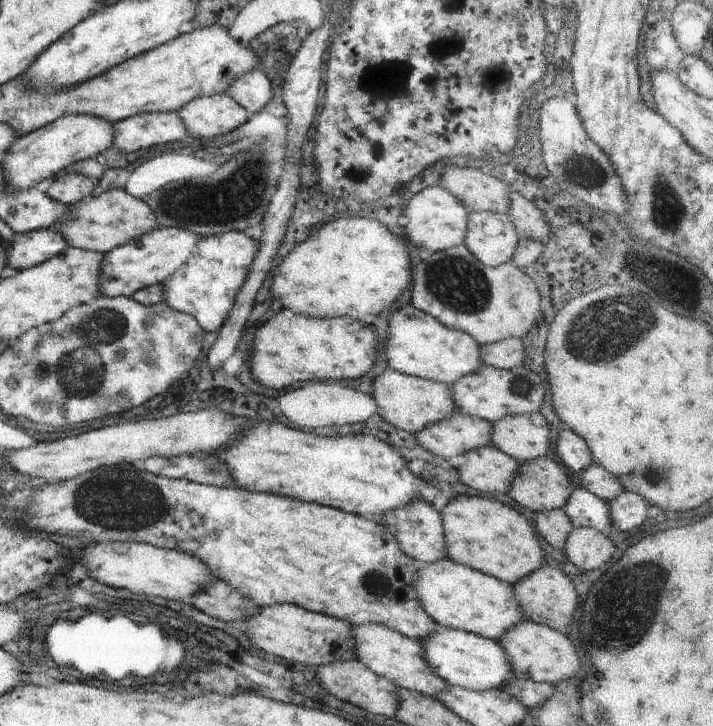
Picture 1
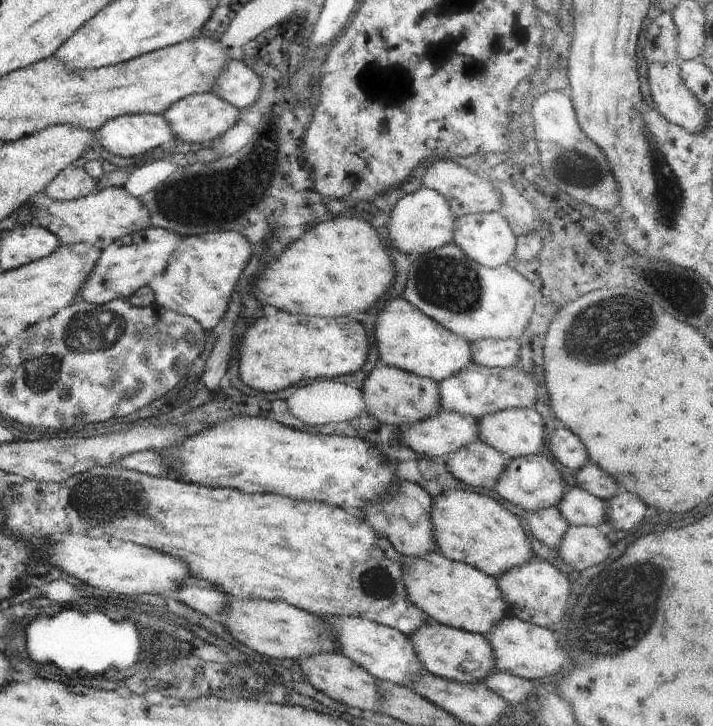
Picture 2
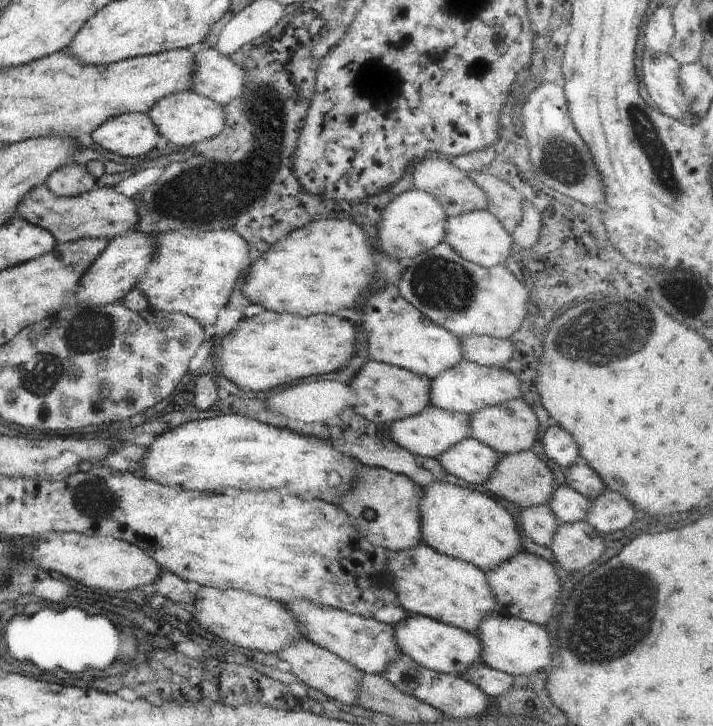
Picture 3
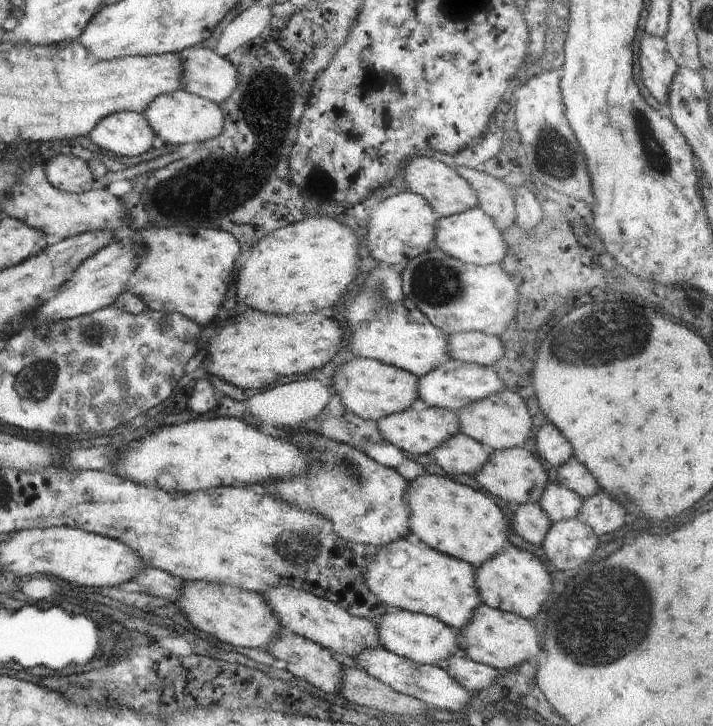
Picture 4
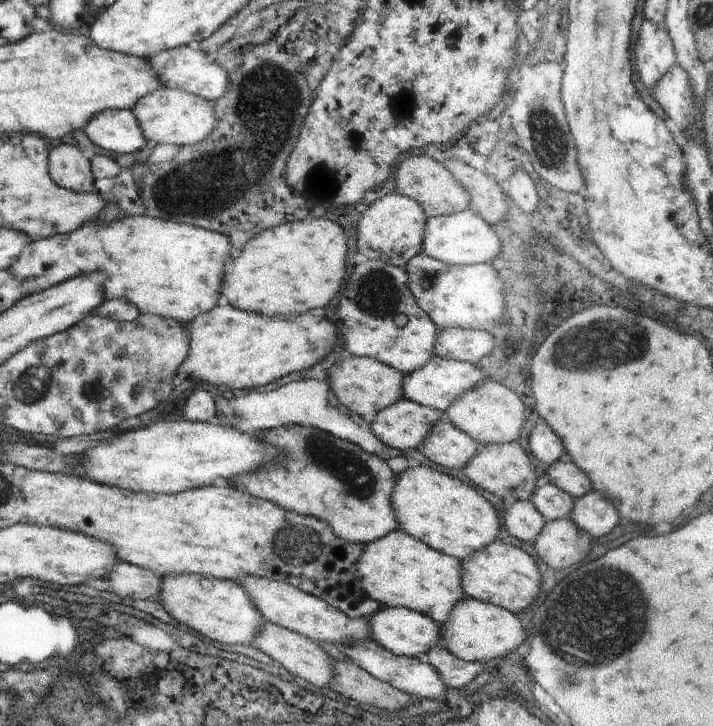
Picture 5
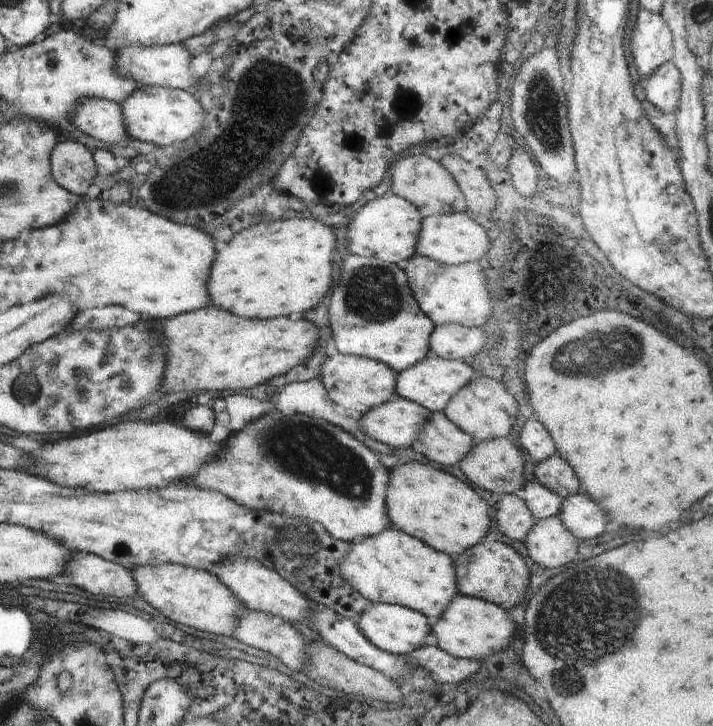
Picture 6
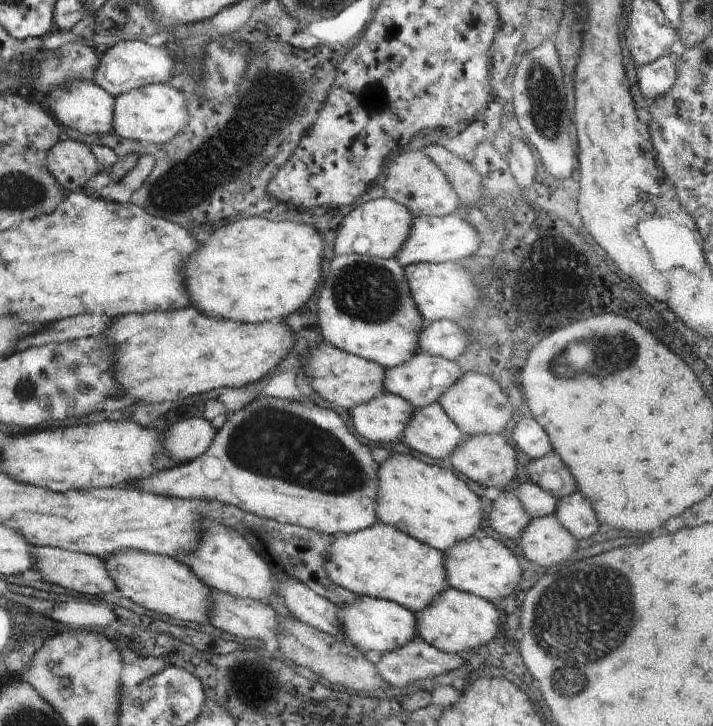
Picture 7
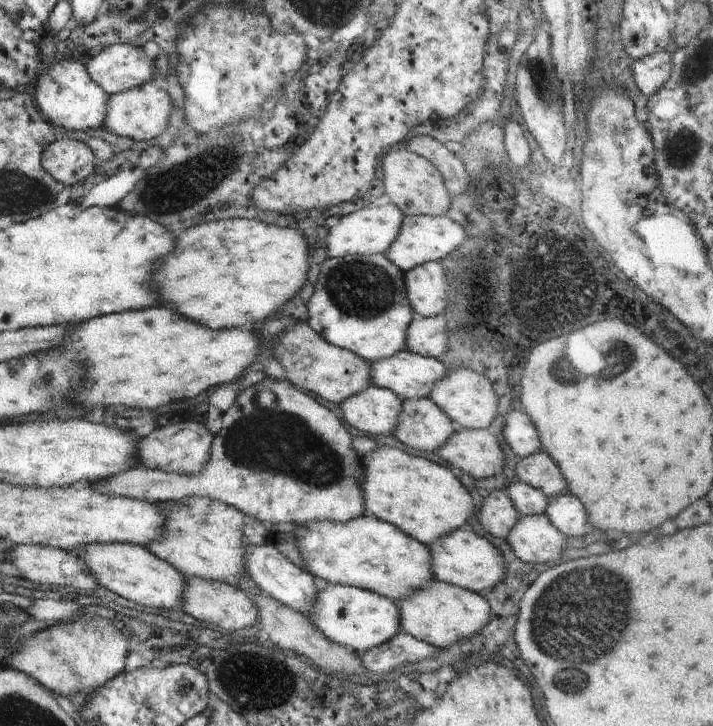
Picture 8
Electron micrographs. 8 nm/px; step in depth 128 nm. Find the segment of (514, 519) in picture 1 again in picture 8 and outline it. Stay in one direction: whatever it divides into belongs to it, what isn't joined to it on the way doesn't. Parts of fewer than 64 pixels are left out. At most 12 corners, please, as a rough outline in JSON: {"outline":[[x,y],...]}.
{"outline":[[381,445],[364,514],[428,546],[473,511],[452,471]]}

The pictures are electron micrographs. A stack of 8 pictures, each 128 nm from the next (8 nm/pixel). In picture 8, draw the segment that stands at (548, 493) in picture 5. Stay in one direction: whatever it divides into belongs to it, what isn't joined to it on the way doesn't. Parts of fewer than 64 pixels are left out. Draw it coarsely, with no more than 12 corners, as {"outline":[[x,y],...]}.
{"outline":[[522,481],[505,490],[519,516],[545,512],[548,497]]}

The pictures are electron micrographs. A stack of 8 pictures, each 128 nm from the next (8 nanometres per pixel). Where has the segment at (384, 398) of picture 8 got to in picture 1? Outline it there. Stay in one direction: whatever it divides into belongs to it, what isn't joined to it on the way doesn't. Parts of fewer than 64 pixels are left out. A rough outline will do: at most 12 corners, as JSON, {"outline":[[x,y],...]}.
{"outline":[[454,410],[414,434],[444,462],[491,444],[493,423]]}

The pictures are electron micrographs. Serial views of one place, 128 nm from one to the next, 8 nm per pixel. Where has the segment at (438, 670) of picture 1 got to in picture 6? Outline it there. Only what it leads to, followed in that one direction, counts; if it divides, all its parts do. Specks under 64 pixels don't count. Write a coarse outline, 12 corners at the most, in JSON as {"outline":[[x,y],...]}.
{"outline":[[372,603],[356,620],[376,648],[405,655],[430,642],[411,608]]}

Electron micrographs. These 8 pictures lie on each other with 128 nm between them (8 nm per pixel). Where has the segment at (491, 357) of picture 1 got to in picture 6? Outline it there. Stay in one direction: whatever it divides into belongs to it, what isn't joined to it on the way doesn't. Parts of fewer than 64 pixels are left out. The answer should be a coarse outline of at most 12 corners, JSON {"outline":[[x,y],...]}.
{"outline":[[438,325],[431,352],[472,362],[486,344],[482,327]]}

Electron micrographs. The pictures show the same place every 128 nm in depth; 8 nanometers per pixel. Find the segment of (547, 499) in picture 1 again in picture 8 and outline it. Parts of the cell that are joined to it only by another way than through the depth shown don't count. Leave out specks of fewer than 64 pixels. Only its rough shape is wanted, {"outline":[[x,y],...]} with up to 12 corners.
{"outline":[[458,428],[435,453],[474,478],[505,466],[489,429]]}

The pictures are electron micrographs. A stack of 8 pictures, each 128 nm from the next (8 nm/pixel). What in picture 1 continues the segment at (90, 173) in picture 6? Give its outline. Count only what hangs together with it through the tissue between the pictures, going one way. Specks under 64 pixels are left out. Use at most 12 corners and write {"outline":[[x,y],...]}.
{"outline":[[68,170],[46,194],[73,207],[90,199],[95,180]]}

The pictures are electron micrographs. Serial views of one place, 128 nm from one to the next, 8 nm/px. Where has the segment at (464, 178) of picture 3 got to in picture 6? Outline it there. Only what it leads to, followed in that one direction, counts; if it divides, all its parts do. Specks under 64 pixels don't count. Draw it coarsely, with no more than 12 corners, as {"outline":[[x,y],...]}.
{"outline":[[398,157],[391,191],[423,217],[464,213],[462,191],[437,160]]}

